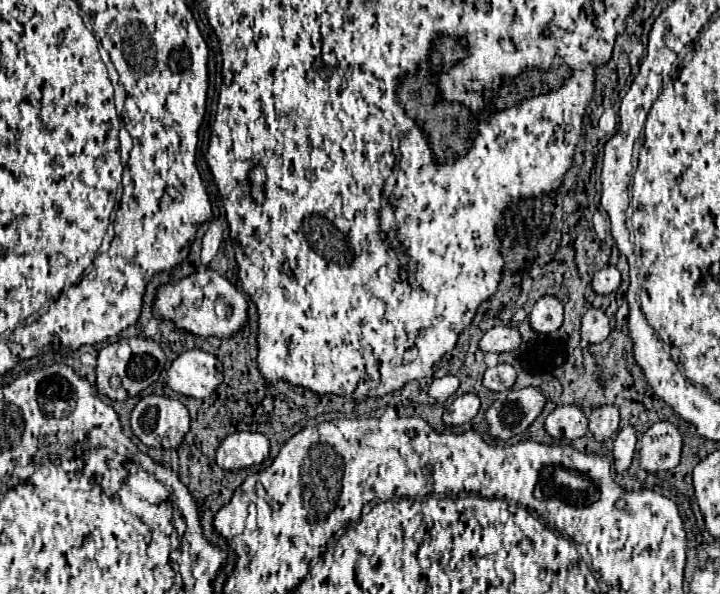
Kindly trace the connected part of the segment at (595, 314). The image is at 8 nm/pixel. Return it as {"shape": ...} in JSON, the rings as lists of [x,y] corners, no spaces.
{"shape":[[[590,308],[584,316],[582,316],[582,328],[580,328],[580,336],[584,346],[588,344],[600,344],[602,340],[606,340],[610,334],[610,320],[604,314],[604,310],[600,308]]]}

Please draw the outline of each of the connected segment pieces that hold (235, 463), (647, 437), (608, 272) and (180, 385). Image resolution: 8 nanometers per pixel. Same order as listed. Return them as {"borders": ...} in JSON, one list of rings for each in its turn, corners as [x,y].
{"borders":[[[[234,432],[216,450],[216,464],[224,470],[242,470],[268,458],[270,440],[258,432]]],[[[670,422],[652,424],[640,440],[640,468],[646,472],[660,472],[678,466],[682,450],[682,436]]],[[[604,266],[592,278],[592,290],[596,294],[612,294],[620,286],[620,272],[616,266]]],[[[202,350],[182,352],[168,368],[166,382],[176,394],[208,398],[222,382],[222,362]]]]}

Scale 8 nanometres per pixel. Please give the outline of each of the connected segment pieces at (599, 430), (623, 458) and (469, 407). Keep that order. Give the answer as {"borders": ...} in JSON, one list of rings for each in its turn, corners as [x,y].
{"borders":[[[[604,404],[604,406],[594,408],[592,414],[590,414],[590,418],[588,418],[588,422],[590,422],[588,430],[592,432],[594,440],[598,440],[598,442],[608,440],[618,430],[618,422],[620,422],[618,416],[620,414],[618,414],[616,406]]],[[[624,426],[614,440],[614,470],[616,470],[616,474],[622,474],[624,470],[628,470],[634,450],[636,450],[636,430],[632,426]]],[[[464,394],[460,398],[456,398],[442,414],[442,422],[446,426],[462,426],[468,420],[472,420],[476,416],[480,408],[480,400],[476,394]]]]}

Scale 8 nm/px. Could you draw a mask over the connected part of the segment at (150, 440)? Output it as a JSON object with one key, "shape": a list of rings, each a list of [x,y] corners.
{"shape":[[[148,394],[134,406],[130,426],[134,436],[146,446],[166,448],[168,438],[170,448],[178,448],[190,430],[190,416],[182,402]]]}

